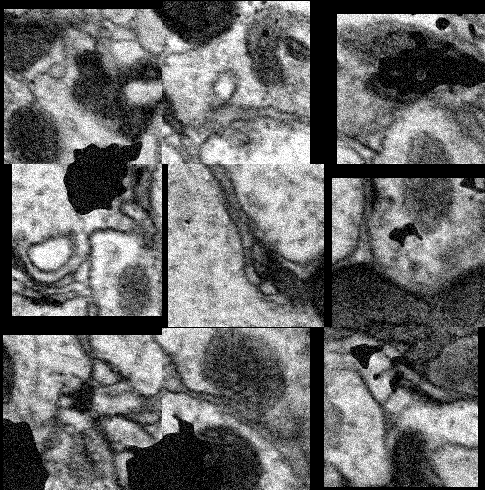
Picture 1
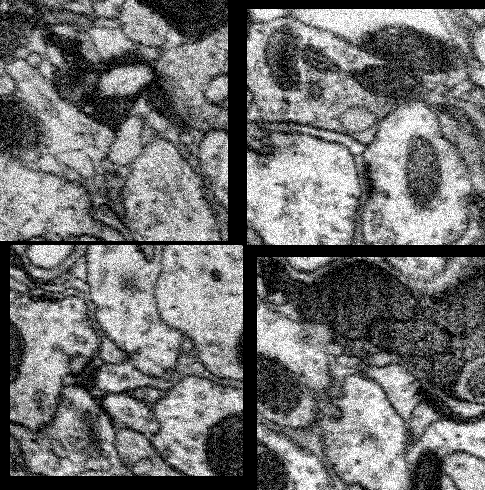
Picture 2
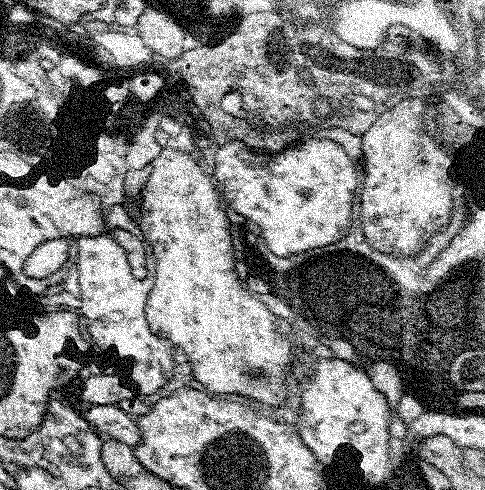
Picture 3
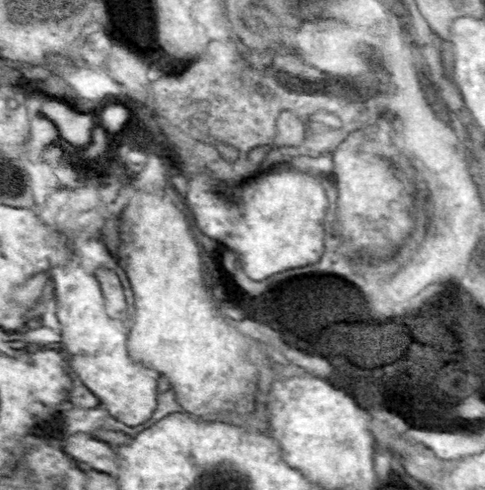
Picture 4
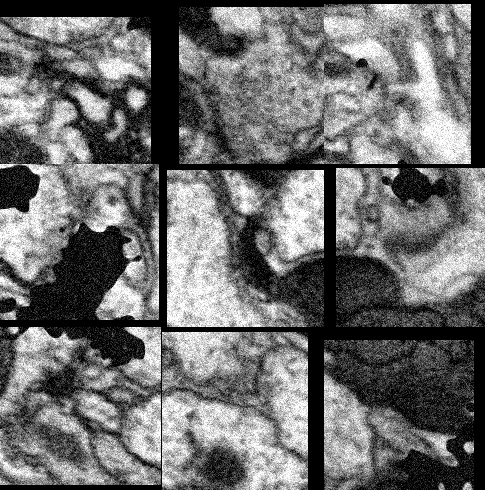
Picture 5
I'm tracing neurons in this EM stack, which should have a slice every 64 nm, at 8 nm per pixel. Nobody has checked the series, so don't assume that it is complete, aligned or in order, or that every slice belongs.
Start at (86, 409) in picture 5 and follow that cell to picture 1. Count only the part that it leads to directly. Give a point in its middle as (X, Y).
(136, 438)

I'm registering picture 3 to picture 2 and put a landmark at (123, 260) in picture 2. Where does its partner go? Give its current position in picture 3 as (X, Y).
(114, 274)

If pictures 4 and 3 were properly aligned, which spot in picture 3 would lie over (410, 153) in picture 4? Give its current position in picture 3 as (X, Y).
(441, 138)

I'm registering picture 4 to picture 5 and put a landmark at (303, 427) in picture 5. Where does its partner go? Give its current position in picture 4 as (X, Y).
(305, 444)

